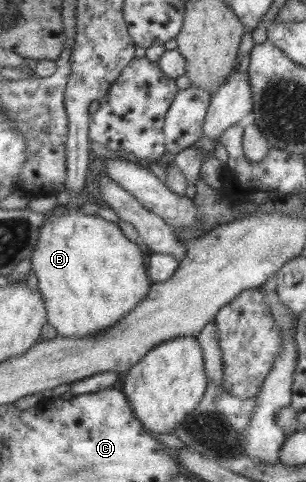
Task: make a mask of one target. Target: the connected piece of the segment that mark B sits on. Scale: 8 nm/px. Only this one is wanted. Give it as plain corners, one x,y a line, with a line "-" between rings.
61,205
55,206
55,211
48,213
44,220
41,220
40,226
37,230
37,239
34,245
34,250
30,254
31,270
34,272
37,280
37,291
40,293
42,300
44,301
44,310
46,311
47,322
54,327
54,330
58,335
63,337
87,337
99,333
105,328
111,327
119,318
127,315
134,305
137,305
140,300
147,295
151,282
147,277
147,271
144,270
144,262
142,262
142,250
138,245
130,240
126,239
120,228
116,223
106,221
99,215
86,215
83,214
77,207
61,207

